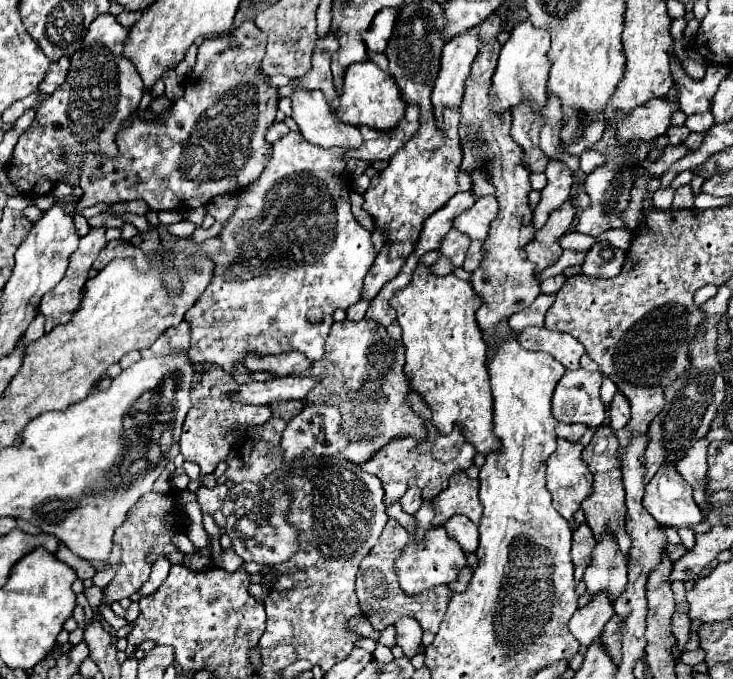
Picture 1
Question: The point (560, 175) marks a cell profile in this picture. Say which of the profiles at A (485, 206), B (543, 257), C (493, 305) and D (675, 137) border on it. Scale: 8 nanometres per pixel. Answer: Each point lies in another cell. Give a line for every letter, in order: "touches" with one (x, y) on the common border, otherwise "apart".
A: apart
B: touches (550, 213)
C: touches (530, 220)
D: apart

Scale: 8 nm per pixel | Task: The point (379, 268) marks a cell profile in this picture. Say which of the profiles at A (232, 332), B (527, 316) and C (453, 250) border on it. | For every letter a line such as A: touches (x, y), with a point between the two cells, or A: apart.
A: touches (365, 276)
B: apart
C: apart

